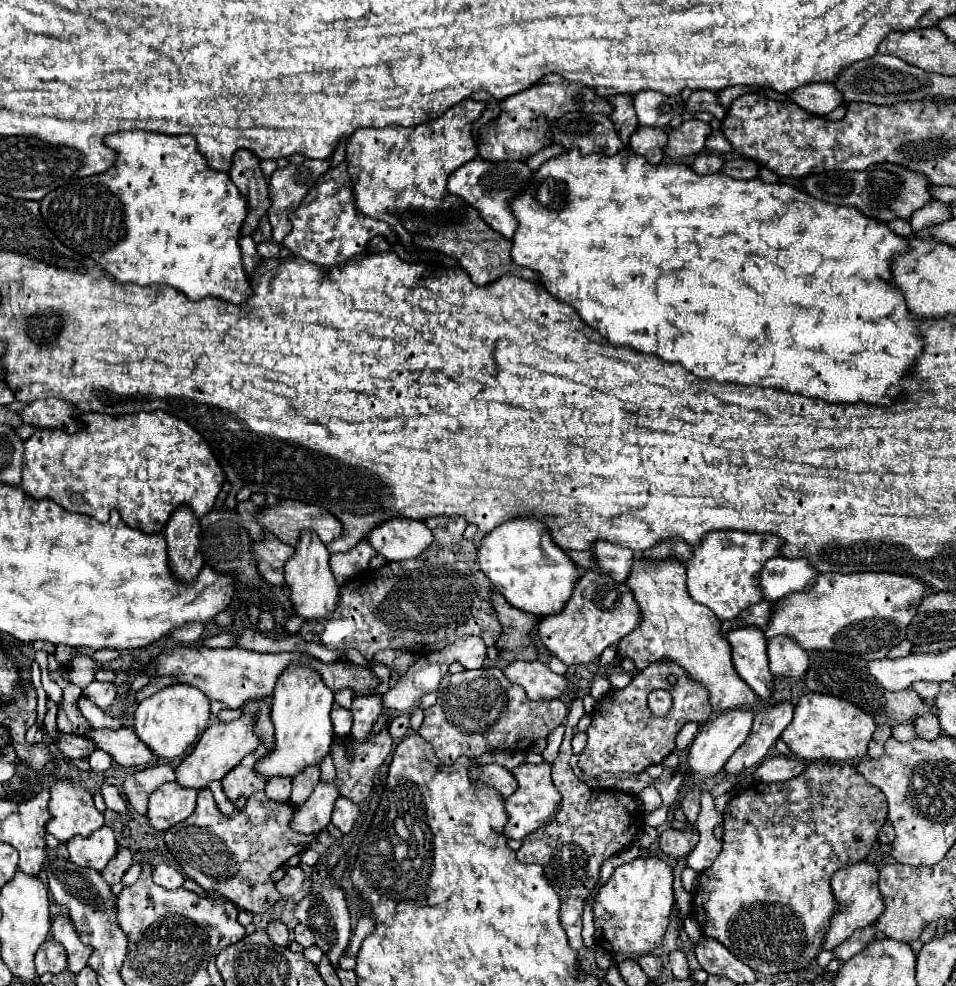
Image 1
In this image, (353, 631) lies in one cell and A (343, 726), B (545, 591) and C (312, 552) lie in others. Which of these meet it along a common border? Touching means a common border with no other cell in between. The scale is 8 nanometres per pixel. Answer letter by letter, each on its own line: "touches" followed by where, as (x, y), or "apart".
A: apart
B: touches (480, 569)
C: touches (331, 612)

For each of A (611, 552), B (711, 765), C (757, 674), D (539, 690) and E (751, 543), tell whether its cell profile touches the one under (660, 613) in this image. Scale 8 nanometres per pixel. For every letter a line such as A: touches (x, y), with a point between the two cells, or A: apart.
A: touches (631, 568)
B: touches (734, 709)
C: touches (737, 671)
D: apart
E: touches (698, 601)

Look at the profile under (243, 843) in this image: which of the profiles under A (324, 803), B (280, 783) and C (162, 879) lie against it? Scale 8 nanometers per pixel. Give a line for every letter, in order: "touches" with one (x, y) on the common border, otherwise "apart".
A: touches (300, 831)
B: touches (273, 799)
C: touches (181, 872)

